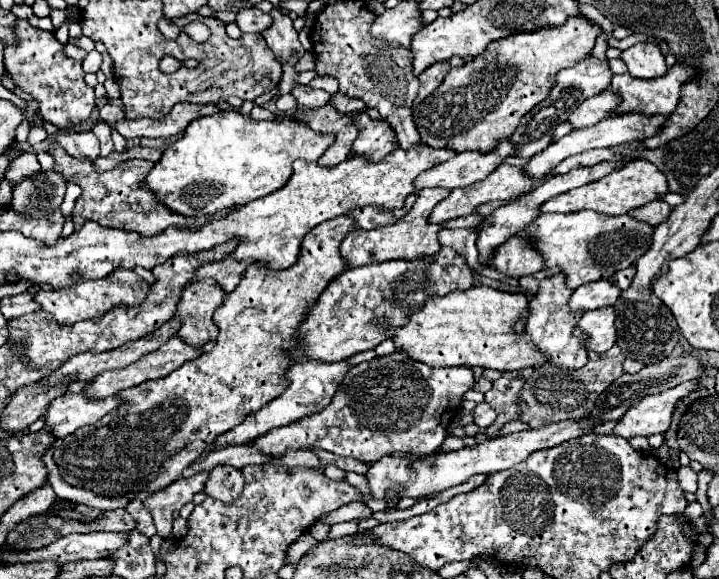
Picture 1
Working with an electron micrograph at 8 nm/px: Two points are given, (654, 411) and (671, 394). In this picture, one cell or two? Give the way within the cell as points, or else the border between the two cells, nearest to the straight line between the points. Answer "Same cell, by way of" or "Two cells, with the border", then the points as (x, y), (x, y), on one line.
Same cell, by way of (660, 401)

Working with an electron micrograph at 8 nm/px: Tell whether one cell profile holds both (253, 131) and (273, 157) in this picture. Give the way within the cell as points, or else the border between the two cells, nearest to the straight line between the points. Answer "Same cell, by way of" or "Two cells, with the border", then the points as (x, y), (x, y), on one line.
Same cell, by way of (250, 156)

